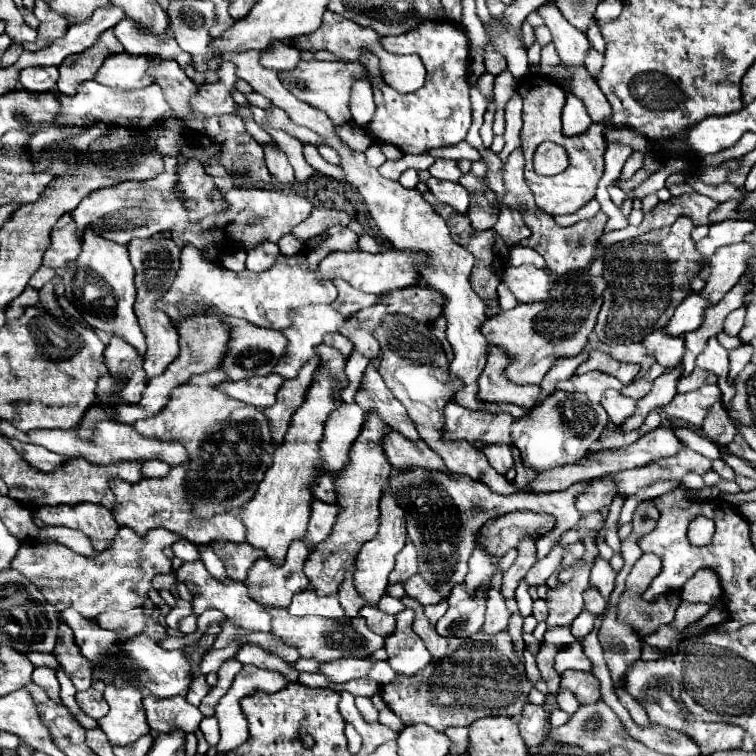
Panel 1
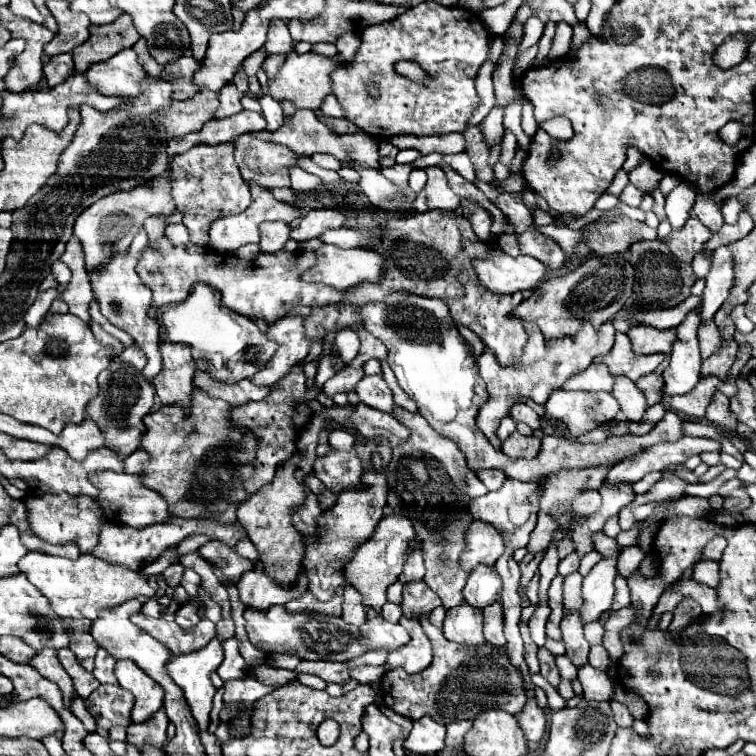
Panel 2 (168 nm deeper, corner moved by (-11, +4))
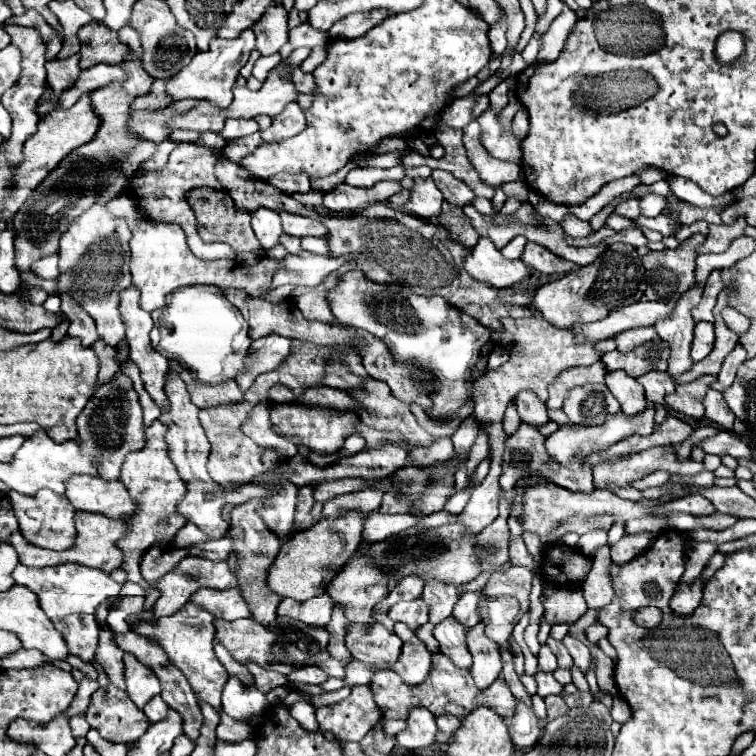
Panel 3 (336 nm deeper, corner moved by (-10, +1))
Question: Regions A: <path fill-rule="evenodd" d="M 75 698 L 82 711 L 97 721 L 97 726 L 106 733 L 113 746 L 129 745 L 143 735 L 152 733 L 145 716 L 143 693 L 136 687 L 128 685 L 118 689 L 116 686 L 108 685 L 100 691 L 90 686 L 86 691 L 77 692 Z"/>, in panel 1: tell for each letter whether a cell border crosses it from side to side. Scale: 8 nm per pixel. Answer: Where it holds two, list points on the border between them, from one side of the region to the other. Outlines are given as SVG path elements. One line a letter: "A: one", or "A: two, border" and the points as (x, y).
A: two, border (103, 691), (102, 695), (108, 706), (108, 712), (98, 721)

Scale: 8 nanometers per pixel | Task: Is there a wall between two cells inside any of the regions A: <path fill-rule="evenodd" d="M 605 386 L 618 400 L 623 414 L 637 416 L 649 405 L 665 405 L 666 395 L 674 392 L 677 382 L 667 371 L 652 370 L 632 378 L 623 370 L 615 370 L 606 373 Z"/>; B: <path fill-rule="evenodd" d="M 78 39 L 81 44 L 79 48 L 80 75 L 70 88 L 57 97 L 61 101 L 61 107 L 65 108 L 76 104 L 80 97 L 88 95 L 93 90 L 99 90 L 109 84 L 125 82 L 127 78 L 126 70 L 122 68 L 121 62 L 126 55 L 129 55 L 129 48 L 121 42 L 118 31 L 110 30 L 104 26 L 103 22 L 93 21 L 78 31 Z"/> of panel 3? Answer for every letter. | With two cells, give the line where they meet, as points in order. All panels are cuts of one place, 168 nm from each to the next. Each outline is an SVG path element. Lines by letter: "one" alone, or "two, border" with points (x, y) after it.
A: two, border (637, 378), (637, 381), (644, 390), (644, 397), (648, 405)
B: two, border (120, 65), (118, 63), (100, 62), (81, 70)

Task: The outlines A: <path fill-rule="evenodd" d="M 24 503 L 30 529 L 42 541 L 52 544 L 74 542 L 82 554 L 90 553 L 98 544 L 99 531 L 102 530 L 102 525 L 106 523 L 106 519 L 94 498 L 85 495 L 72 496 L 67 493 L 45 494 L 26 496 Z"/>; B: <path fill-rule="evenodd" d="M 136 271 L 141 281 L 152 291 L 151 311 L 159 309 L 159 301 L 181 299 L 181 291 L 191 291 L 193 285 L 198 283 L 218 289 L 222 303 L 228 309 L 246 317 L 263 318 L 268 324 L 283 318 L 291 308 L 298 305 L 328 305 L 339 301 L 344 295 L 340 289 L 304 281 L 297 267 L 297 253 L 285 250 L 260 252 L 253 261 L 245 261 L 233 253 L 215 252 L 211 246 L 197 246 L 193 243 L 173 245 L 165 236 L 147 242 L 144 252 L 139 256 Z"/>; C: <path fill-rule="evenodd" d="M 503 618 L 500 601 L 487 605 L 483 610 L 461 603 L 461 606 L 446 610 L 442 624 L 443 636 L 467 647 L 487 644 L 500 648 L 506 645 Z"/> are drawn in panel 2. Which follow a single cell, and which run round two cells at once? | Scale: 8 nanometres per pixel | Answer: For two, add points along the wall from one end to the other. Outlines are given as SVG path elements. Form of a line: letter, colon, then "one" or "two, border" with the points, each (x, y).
A: one
B: one
C: two, border (482, 610), (482, 627), (484, 643)

